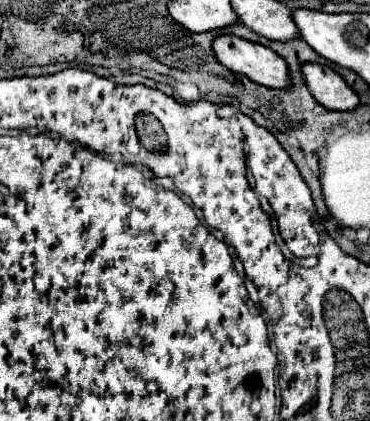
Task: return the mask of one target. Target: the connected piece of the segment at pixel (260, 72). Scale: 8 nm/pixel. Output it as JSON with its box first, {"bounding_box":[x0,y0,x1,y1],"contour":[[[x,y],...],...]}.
{"bounding_box":[211,35,289,89],"contour":[[[219,35],[211,43],[217,63],[233,73],[247,75],[253,83],[281,89],[289,87],[287,63],[269,47],[245,41],[235,35]]]}

